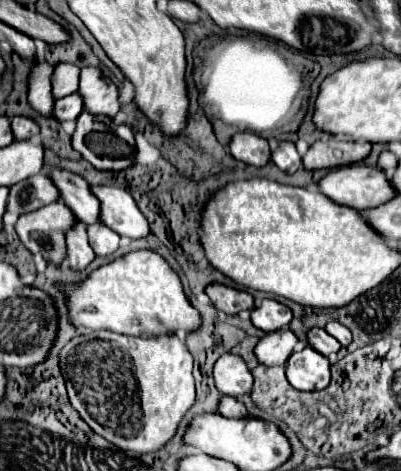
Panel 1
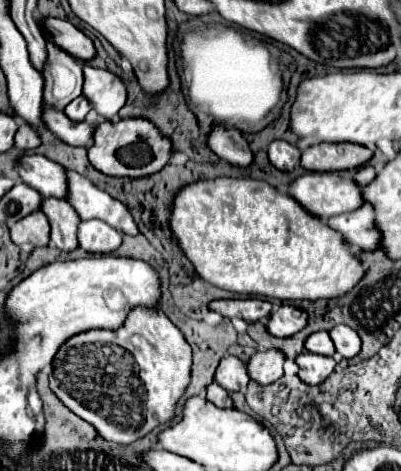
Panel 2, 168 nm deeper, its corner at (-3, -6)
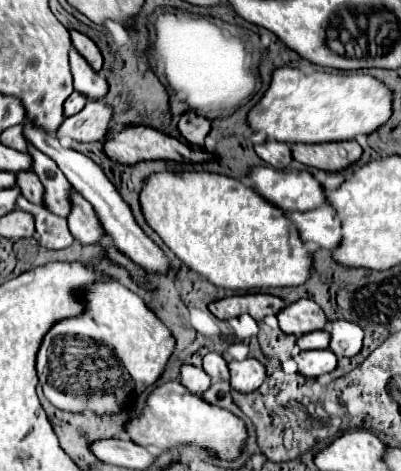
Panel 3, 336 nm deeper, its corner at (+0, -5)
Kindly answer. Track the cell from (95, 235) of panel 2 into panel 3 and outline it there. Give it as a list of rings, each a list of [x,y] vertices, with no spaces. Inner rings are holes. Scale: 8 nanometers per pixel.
[[[78,193],[72,195],[72,213],[68,215],[68,227],[80,245],[96,245],[106,237],[106,231],[102,229],[94,207]]]

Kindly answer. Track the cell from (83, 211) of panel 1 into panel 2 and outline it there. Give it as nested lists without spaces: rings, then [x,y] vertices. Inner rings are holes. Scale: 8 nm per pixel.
[[[23,154],[17,158],[17,170],[19,178],[27,186],[41,192],[41,196],[55,196],[61,200],[65,198],[67,178],[63,166],[57,166],[39,154]]]

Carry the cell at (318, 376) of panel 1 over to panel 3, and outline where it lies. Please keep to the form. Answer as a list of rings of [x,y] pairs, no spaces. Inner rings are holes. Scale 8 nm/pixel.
[[[330,349],[326,351],[300,351],[294,357],[300,375],[306,377],[318,377],[322,373],[330,373],[336,369],[336,357],[334,353],[330,353]]]

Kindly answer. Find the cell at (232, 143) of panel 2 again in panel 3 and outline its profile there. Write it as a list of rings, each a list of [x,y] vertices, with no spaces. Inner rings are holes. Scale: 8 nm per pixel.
[[[188,111],[180,117],[178,121],[178,129],[182,133],[182,137],[188,141],[188,143],[194,143],[198,147],[204,147],[204,139],[210,135],[212,131],[212,121],[206,119],[206,117],[200,117],[198,113],[194,111]]]

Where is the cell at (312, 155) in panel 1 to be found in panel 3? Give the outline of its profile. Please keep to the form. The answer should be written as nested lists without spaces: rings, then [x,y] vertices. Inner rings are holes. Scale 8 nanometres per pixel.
[[[338,141],[338,143],[296,143],[292,145],[292,157],[298,163],[324,169],[324,171],[342,171],[356,163],[362,155],[362,147],[356,141]]]

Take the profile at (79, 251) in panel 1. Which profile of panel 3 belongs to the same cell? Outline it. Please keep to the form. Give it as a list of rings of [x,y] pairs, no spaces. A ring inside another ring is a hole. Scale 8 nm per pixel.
[[[24,171],[24,173],[18,173],[16,177],[18,177],[18,185],[20,185],[20,189],[22,189],[22,195],[24,195],[30,203],[42,205],[42,193],[44,193],[44,189],[42,189],[42,183],[40,183],[40,179],[36,177],[36,173]]]

